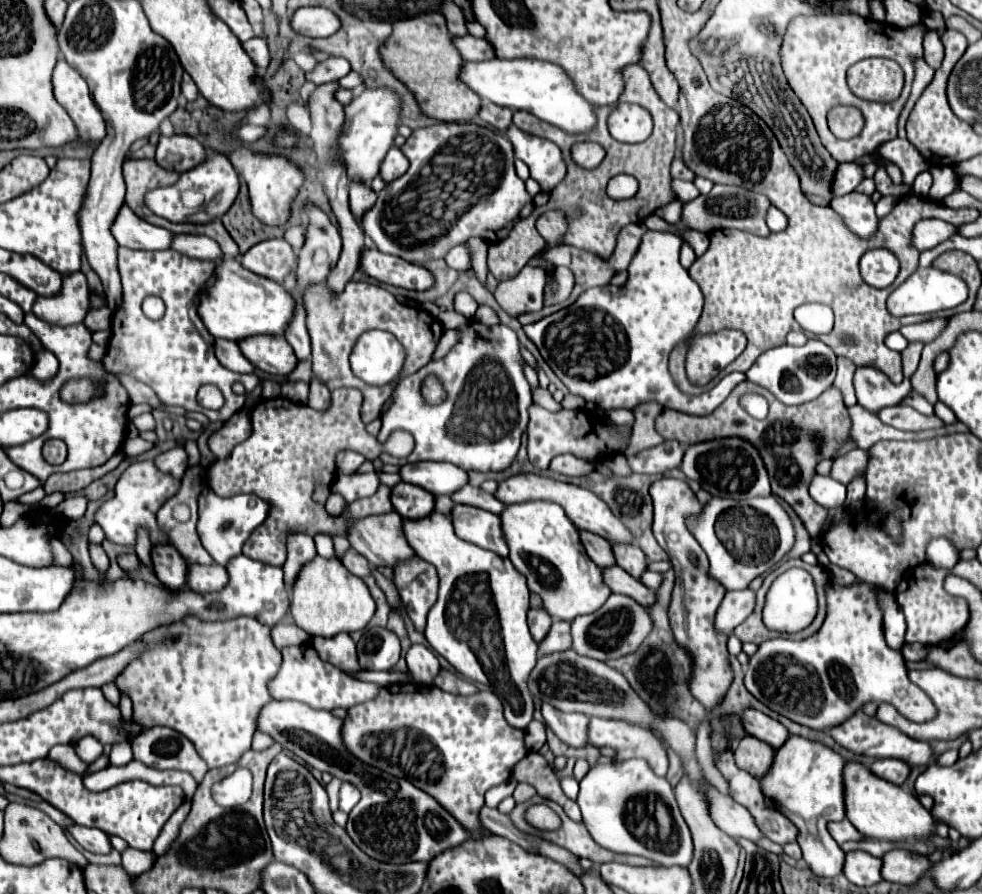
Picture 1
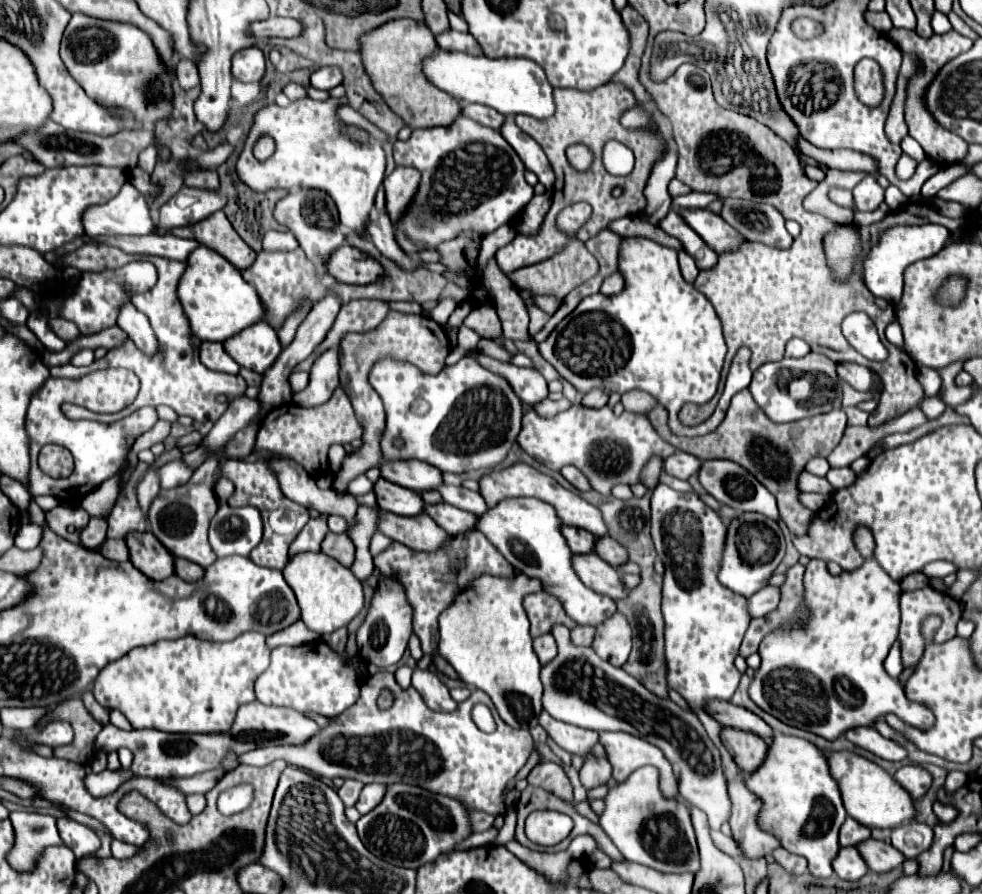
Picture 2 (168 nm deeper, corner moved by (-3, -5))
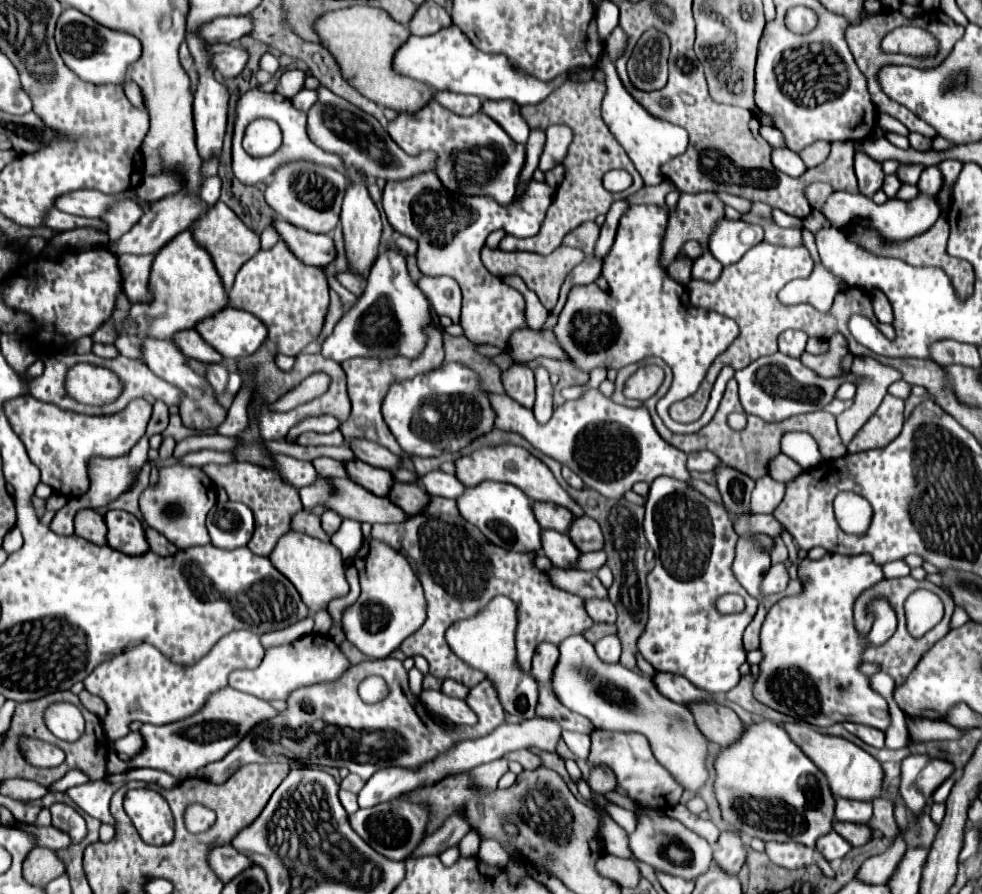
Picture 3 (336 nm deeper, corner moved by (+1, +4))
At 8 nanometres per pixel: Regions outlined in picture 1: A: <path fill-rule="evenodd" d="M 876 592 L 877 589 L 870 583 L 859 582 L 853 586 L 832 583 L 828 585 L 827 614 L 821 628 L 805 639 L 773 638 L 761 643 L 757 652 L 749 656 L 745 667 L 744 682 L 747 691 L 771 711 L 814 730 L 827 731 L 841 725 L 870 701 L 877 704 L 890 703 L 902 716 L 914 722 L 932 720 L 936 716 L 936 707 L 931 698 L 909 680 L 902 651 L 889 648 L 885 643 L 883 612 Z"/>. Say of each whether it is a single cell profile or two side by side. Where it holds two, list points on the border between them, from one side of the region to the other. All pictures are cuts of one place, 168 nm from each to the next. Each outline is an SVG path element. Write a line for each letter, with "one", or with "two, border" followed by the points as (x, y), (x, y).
A: one

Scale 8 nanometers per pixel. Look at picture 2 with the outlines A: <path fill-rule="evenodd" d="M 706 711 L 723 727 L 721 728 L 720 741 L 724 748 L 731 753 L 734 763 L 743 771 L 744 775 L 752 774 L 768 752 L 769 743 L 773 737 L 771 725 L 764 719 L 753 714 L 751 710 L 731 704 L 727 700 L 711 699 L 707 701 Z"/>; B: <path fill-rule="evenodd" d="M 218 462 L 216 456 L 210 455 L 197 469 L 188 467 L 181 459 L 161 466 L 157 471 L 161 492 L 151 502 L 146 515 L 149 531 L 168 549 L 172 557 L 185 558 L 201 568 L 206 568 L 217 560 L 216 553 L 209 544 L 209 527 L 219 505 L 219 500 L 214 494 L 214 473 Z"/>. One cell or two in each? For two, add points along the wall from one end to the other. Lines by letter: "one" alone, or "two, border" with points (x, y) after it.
A: two, border (723, 727), (727, 725), (757, 733), (768, 743)
B: two, border (195, 469), (186, 483), (174, 488), (161, 489)

